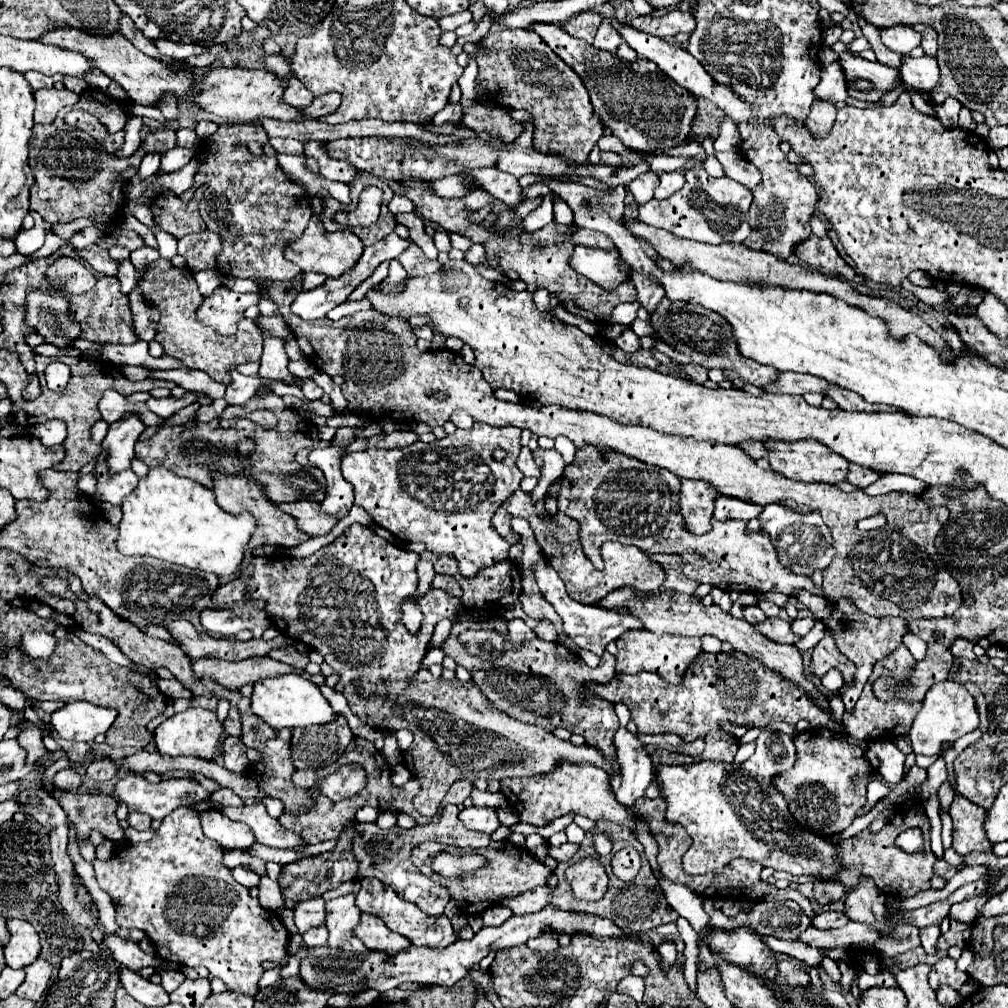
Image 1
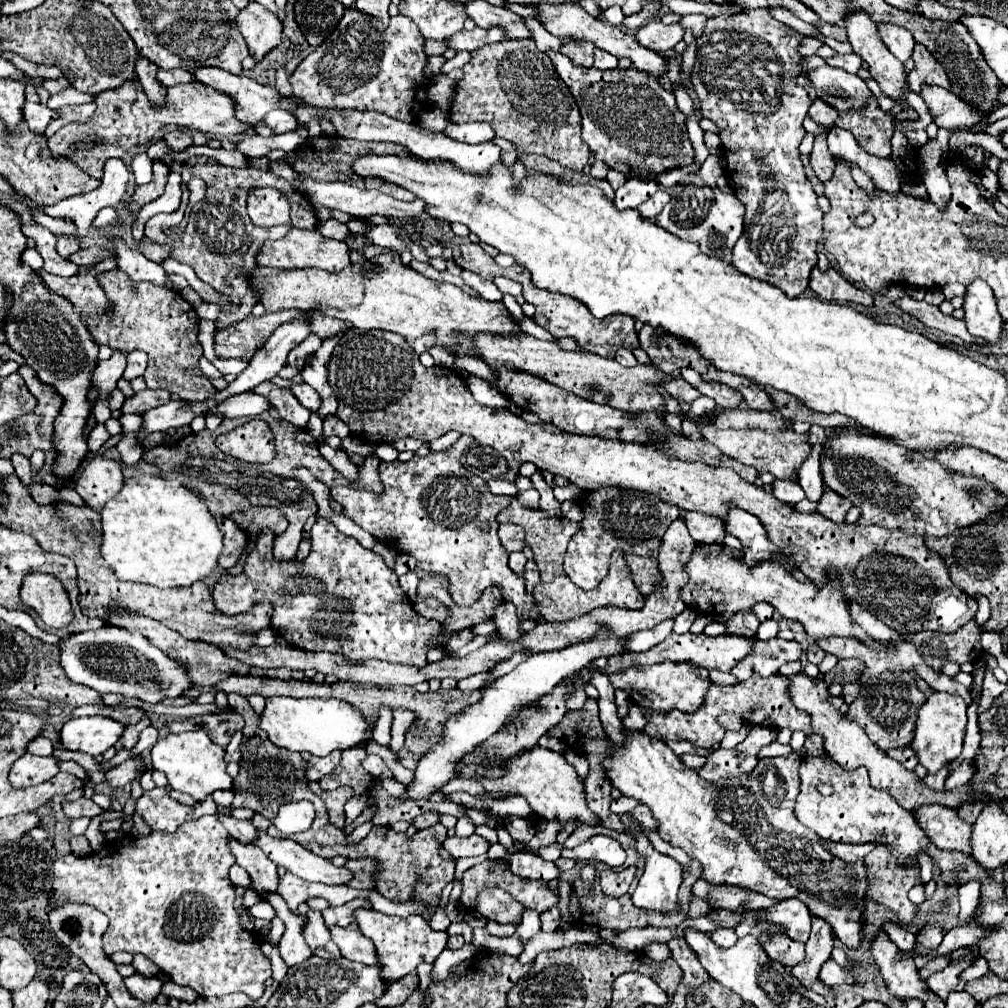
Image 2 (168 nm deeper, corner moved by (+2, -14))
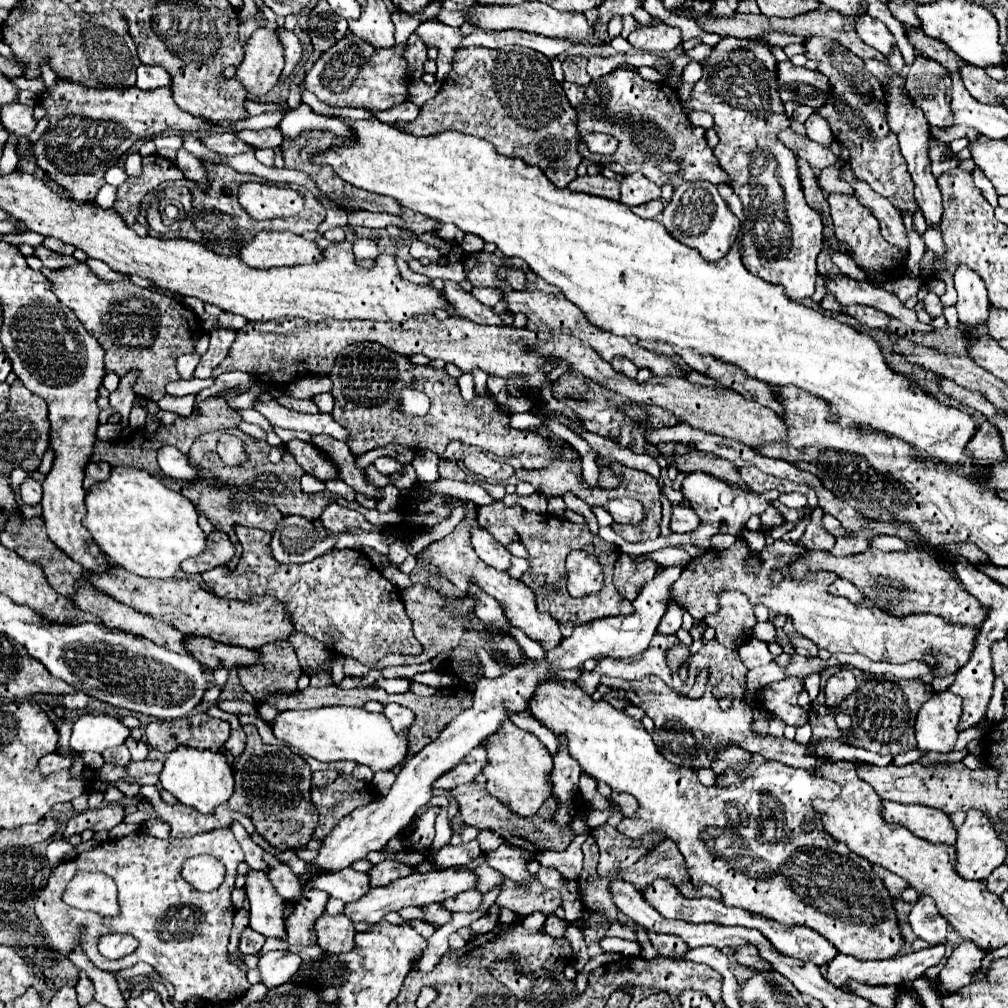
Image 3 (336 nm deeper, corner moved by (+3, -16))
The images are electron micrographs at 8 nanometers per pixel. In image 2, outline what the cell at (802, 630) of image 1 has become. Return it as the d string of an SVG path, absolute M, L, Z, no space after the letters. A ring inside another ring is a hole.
M757 639L749 658L737 662L737 666L733 666L731 672L737 674L739 680L747 680L753 674L771 676L771 672L777 672L785 662L799 660L801 654L803 650L795 640Z

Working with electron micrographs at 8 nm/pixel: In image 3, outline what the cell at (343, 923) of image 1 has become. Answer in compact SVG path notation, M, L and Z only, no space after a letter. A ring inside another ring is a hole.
M442 868L442 870L432 870L426 874L410 874L406 878L394 880L386 886L378 886L378 888L370 888L368 894L364 894L360 900L350 902L344 906L344 916L348 916L352 922L368 922L368 924L376 924L380 922L388 912L392 910L400 910L406 906L424 906L430 902L442 902L448 900L452 896L458 896L464 890L474 888L476 884L476 874L474 870L458 870L458 868Z

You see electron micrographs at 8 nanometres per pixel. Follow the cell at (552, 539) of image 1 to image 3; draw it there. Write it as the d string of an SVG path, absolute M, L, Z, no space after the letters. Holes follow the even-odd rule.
M504 502L480 506L478 522L480 522L480 526L486 526L486 528L506 524L506 526L512 526L520 534L520 540L528 548L530 562L532 562L532 568L522 576L522 582L534 590L538 608L542 612L550 612L550 616L560 624L560 632L564 638L568 638L576 626L586 624L588 620L604 618L604 616L618 616L618 614L626 616L626 614L634 612L632 602L622 598L622 594L614 588L614 582L612 582L612 572L614 572L614 564L620 556L620 548L616 544L604 542L602 538L594 536L588 530L588 526L572 524L572 522L558 518L558 516L552 516L552 514L534 514L534 512L528 512L520 506L504 506ZM578 542L584 550L598 556L598 560L602 562L602 568L604 568L604 576L606 576L604 588L600 592L584 596L584 598L572 598L566 590L566 580L564 580L566 578L564 560L570 550L578 548Z

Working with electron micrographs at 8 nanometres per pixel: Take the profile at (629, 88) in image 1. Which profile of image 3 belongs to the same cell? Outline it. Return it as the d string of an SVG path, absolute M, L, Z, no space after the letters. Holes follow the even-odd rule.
M618 68L608 76L602 76L600 82L592 80L586 86L572 84L568 80L562 82L562 88L578 112L578 132L586 134L608 134L618 140L618 150L610 156L600 156L588 150L586 144L580 144L582 158L596 162L600 166L608 166L616 174L628 176L634 172L642 172L648 180L662 186L670 182L678 188L686 180L708 180L712 184L728 182L720 164L716 164L716 156L706 144L704 128L694 128L678 104L676 92L668 84L648 82L636 70ZM664 160L680 162L680 170L676 174L664 174L658 164Z

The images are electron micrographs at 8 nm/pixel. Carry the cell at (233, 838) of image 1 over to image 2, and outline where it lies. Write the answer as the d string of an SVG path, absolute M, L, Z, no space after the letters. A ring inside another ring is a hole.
M237 840L229 842L229 848L233 856L237 858L237 864L247 870L251 878L251 890L255 890L261 898L277 890L279 876L277 866L253 844L241 844Z

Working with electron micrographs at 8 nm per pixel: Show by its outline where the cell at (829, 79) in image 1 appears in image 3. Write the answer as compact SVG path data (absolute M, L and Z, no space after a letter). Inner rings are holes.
M816 112L806 120L806 132L808 132L810 140L820 142L822 146L828 146L834 140L828 122L820 114L816 114Z

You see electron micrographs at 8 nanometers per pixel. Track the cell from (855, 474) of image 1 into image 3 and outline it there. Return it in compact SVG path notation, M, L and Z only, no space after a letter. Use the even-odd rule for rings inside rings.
M816 508L810 516L810 524L806 526L806 532L802 534L802 544L806 548L816 548L816 550L832 550L836 538L822 526L822 516L824 510Z

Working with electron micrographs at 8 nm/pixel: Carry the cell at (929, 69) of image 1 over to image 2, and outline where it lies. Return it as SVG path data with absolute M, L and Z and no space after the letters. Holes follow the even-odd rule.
M925 86L921 96L927 102L927 106L935 118L935 124L939 128L967 130L967 128L973 128L975 124L983 122L989 116L983 110L977 110L977 108L965 104L965 100L955 98L953 92L939 88L939 86Z

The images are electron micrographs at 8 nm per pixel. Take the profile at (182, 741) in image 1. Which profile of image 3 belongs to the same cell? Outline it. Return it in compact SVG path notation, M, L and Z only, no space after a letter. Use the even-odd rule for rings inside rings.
M178 746L172 752L160 752L156 758L164 764L164 770L160 772L162 788L168 790L172 796L176 796L178 802L196 808L200 814L214 812L216 806L220 806L232 796L234 776L232 776L230 766L226 764L224 752L198 750L192 746Z

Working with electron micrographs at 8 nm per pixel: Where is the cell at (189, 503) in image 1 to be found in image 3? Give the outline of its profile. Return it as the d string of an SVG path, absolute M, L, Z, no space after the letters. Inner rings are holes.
M114 466L112 476L104 484L90 488L90 492L86 494L86 508L88 514L84 518L84 526L88 528L100 550L108 558L112 558L114 564L142 578L172 580L180 572L184 560L196 558L208 548L208 536L198 526L196 506L180 492L166 488L156 476L134 466Z

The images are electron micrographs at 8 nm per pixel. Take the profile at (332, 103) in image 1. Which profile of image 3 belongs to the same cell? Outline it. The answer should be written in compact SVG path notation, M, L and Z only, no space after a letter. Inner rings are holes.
M216 132L212 136L204 136L202 142L218 152L218 154L226 154L226 156L236 156L236 154L244 154L244 152L254 152L248 144L240 142L240 138L236 136L236 132Z

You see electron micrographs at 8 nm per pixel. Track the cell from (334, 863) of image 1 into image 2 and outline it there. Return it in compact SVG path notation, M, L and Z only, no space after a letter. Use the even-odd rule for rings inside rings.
M361 858L361 860L349 860L345 864L353 872L353 880L349 882L351 888L369 890L375 888L375 872L377 872L377 860L373 858Z

